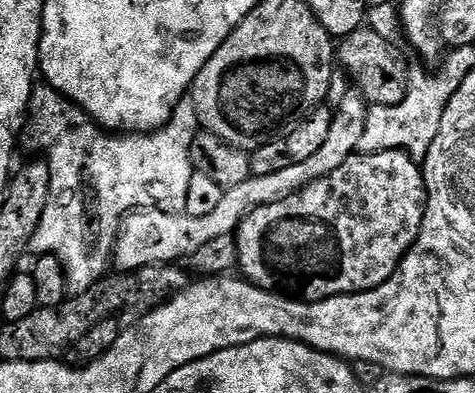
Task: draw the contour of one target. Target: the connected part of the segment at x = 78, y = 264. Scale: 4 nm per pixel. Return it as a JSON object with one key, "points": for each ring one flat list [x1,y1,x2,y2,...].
{"points":[[38,86,31,92,25,124,31,142,43,152,39,153,50,167,50,193,38,223,37,235,46,239,45,251,61,260,62,271,71,285,90,284,94,276,101,277,107,271,106,259,111,259,115,232,118,231,122,217,134,209,141,209,147,203,146,196,154,196,165,190,166,179,170,176,170,156,189,157,194,147,194,137,200,132,195,104,188,96,182,97,175,104,170,118,161,127,135,131,133,134,119,134,97,124,83,108,77,108,67,96,60,95,49,86]]}

